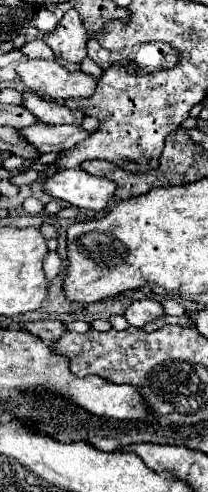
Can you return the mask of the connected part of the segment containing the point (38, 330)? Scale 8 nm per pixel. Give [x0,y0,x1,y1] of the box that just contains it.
[20,320,66,342]

